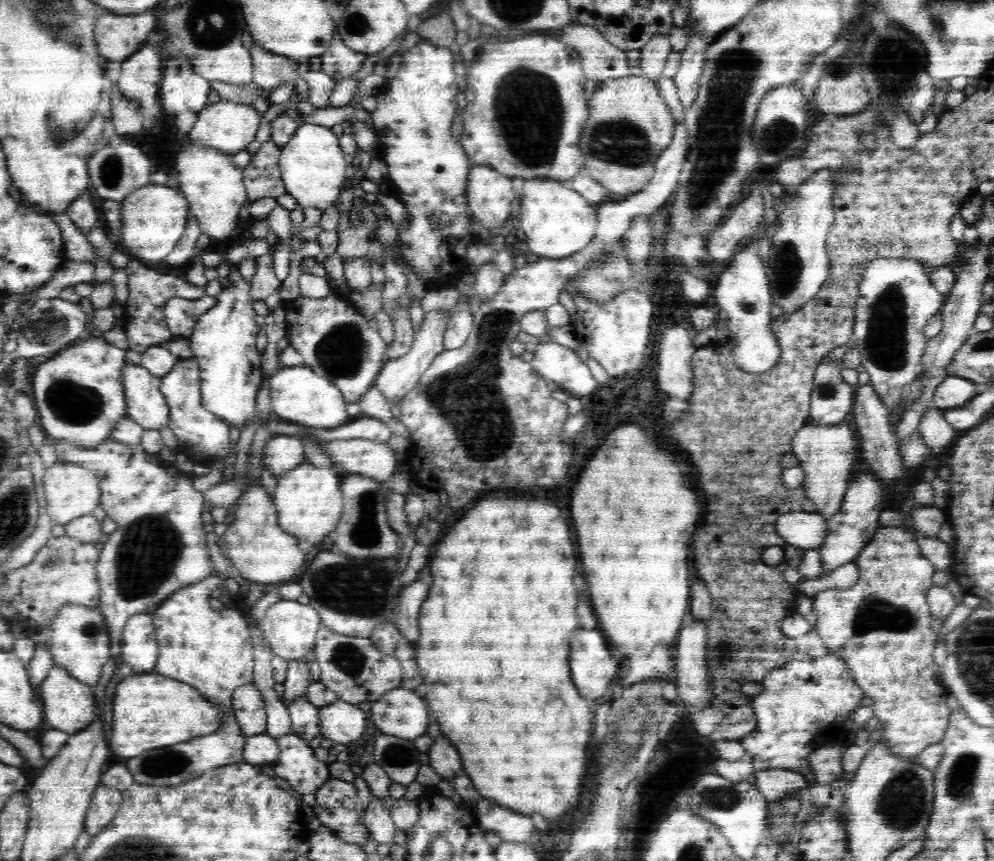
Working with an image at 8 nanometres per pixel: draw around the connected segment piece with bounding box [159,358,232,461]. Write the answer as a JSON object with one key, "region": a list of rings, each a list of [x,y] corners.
{"region":[[[194,358],[182,359],[172,367],[172,370],[161,377],[159,391],[164,395],[170,414],[165,426],[175,434],[179,449],[187,455],[201,454],[206,461],[223,459],[226,457],[230,444],[230,425],[224,419],[208,412],[203,407],[201,397],[200,367]]]}

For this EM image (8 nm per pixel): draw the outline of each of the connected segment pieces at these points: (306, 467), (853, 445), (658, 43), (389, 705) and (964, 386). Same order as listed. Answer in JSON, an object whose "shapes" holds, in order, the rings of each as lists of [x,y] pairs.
{"shapes":[[[[309,461],[301,462],[277,480],[273,501],[278,509],[279,526],[296,536],[298,542],[318,544],[332,531],[342,516],[344,505],[341,493],[342,472],[334,468],[317,468]]],[[[852,411],[846,420],[832,426],[816,426],[808,420],[794,435],[791,452],[799,460],[799,466],[805,472],[803,488],[807,499],[815,506],[812,510],[824,519],[833,518],[841,507],[848,485],[854,477],[852,466],[860,457],[859,437],[856,436]]],[[[655,34],[654,38],[640,50],[642,73],[645,78],[654,82],[663,77],[664,66],[668,56],[673,52],[669,38],[666,35]]],[[[404,688],[386,691],[370,706],[370,716],[383,734],[406,740],[422,736],[428,728],[428,708],[422,698]]],[[[946,376],[936,387],[932,402],[935,408],[951,409],[966,405],[974,398],[976,392],[978,392],[978,386],[975,382],[967,378]]]]}

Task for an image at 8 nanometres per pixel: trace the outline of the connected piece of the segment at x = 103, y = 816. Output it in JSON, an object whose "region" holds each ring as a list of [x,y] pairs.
{"region":[[[98,785],[92,795],[92,802],[85,818],[85,834],[94,836],[108,826],[123,802],[122,791]]]}

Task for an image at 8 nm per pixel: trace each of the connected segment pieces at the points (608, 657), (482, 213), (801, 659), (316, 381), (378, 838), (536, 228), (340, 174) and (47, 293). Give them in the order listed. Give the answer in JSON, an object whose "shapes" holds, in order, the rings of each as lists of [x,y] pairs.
{"shapes":[[[[598,628],[576,630],[576,634],[572,634],[570,670],[572,682],[582,698],[596,700],[606,694],[610,682],[618,674],[618,662],[614,662],[614,658],[617,657]]],[[[488,166],[470,167],[466,198],[472,216],[489,229],[511,226],[512,202],[519,190],[512,190],[512,180]]],[[[795,652],[787,660],[784,668],[773,669],[761,682],[762,691],[754,695],[752,704],[758,726],[754,732],[742,738],[742,746],[752,757],[753,769],[763,771],[766,769],[784,769],[802,773],[809,788],[814,787],[815,775],[811,771],[808,755],[820,747],[840,743],[847,747],[848,740],[844,724],[854,710],[860,706],[863,690],[858,688],[848,673],[846,661],[840,659],[840,654],[826,654],[819,658],[812,658],[807,654]]],[[[308,365],[284,367],[268,380],[267,389],[272,395],[272,414],[277,420],[304,426],[336,428],[351,420],[341,390],[327,378],[314,372]]],[[[372,797],[363,812],[363,823],[369,832],[370,839],[378,844],[392,843],[397,829],[389,809],[384,806],[381,798]]],[[[524,180],[524,192],[517,226],[524,230],[532,253],[547,259],[570,257],[580,252],[595,237],[596,210],[576,190],[566,188],[556,180]]],[[[302,124],[292,138],[281,148],[279,167],[287,194],[298,201],[299,206],[312,206],[323,210],[338,202],[338,196],[346,180],[345,152],[331,128],[318,124]]],[[[67,260],[66,264],[43,287],[32,291],[34,300],[58,298],[66,286],[89,282],[94,277],[94,265],[85,261]]]]}

